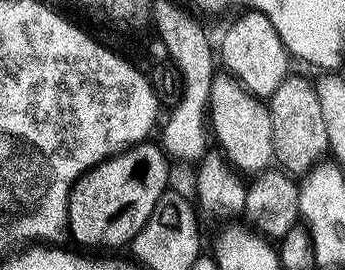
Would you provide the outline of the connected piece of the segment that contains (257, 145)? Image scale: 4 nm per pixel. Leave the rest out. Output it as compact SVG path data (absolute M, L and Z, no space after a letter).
M223 73L218 76L211 90L209 127L218 150L222 151L228 164L236 172L258 177L275 163L273 145L273 117L270 106L256 99L237 80Z

